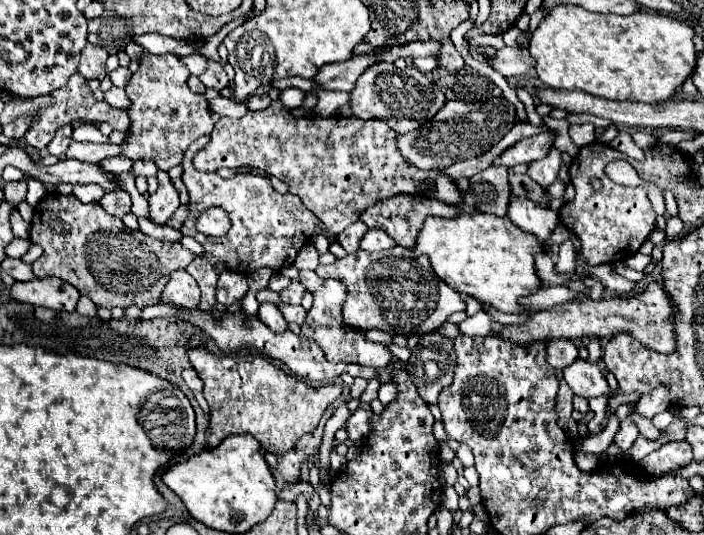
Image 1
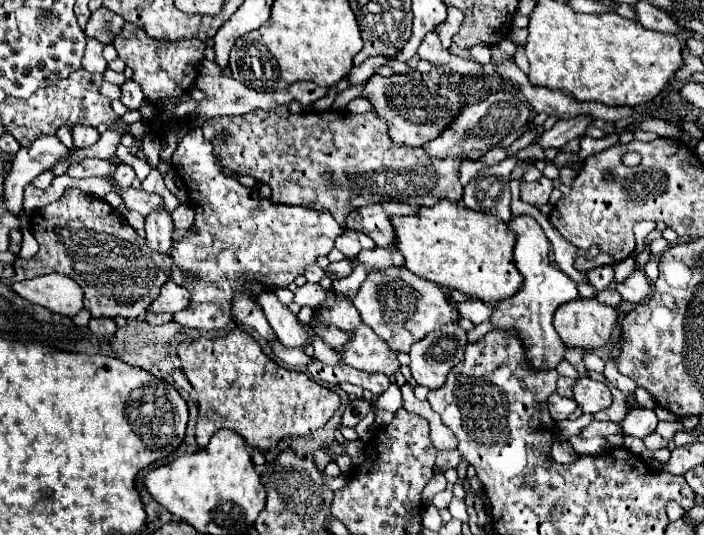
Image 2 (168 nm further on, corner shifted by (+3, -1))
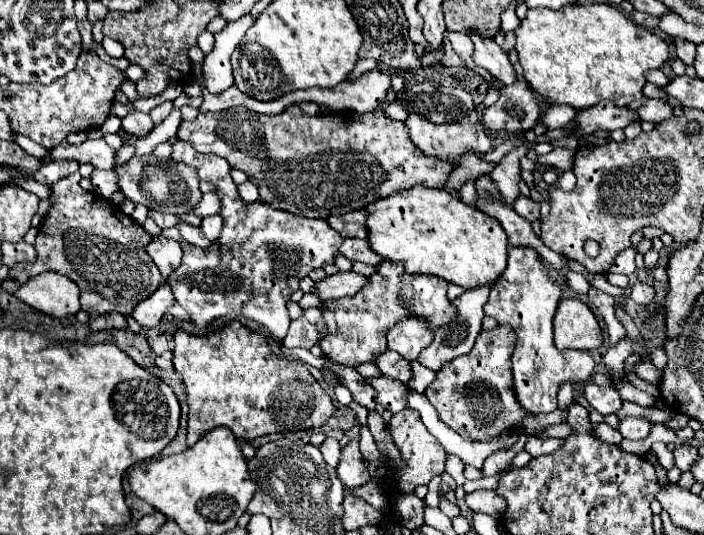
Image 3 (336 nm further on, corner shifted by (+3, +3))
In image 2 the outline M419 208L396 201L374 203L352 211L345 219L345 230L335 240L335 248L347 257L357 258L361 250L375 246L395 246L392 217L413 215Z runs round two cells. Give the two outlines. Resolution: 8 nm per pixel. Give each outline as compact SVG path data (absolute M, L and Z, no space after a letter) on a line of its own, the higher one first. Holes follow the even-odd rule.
M396 201L374 203L352 211L345 219L345 228L360 231L372 238L375 246L395 246L392 217L413 215L419 208Z
M347 228L335 240L335 248L342 251L347 259L357 258L361 250L371 250L374 247L375 244L368 235Z

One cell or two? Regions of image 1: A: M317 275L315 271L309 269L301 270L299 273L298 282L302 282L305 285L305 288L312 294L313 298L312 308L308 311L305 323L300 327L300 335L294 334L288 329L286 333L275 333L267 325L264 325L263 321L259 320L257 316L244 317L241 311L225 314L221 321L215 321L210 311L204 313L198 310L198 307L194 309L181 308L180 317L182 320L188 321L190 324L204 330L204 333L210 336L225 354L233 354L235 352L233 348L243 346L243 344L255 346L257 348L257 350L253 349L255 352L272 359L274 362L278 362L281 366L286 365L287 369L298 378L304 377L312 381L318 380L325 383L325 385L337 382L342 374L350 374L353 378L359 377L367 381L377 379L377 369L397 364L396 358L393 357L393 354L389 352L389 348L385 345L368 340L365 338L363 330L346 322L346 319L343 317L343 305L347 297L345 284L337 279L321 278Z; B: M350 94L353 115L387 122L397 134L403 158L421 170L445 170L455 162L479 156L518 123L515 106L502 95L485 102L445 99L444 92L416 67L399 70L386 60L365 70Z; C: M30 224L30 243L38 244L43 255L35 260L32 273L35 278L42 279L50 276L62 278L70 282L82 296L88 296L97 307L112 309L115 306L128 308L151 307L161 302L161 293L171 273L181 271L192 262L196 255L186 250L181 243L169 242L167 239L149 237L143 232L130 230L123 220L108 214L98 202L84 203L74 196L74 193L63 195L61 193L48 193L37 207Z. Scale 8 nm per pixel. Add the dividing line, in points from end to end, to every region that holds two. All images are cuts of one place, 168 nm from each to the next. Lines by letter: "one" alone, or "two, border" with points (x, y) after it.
A: two, border (300, 335), (304, 334), (313, 340), (333, 362), (351, 362), (371, 366), (376, 369)
B: two, border (447, 99), (429, 121), (412, 132), (397, 135)
C: one

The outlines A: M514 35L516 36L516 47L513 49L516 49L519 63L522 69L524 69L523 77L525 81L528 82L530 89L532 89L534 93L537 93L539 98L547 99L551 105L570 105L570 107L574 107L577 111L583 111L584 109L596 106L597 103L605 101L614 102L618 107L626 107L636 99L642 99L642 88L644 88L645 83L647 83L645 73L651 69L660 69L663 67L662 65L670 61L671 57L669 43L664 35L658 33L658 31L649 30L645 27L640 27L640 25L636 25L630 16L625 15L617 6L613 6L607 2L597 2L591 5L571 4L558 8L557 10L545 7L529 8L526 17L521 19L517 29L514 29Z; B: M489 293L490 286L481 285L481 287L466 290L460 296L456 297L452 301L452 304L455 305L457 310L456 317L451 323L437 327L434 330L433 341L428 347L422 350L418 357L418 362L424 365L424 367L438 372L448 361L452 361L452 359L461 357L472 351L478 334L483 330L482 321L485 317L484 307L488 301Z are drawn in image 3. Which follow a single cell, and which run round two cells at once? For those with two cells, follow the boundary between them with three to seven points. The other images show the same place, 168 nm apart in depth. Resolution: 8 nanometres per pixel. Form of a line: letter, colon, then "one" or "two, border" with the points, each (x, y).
A: one
B: one

